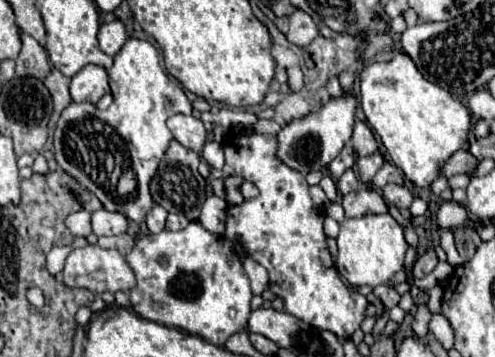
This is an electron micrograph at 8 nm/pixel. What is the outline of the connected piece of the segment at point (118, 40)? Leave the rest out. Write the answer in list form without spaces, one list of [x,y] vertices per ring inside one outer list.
[[[115,19],[115,21],[111,21],[111,23],[103,23],[103,25],[99,27],[97,39],[99,39],[101,51],[113,57],[113,55],[123,47],[123,43],[125,43],[125,39],[127,39],[125,23],[123,23],[121,19]]]

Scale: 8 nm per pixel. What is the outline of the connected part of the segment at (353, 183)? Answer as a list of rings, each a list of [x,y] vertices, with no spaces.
[[[353,169],[345,171],[345,173],[339,177],[339,181],[337,181],[337,191],[339,191],[341,195],[347,195],[347,193],[351,193],[351,191],[357,191],[359,187],[361,187],[361,181],[359,181],[359,177],[357,177],[357,173],[355,173]]]

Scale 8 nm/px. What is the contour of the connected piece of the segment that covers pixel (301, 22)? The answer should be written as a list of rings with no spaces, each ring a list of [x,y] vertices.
[[[295,9],[295,13],[289,15],[289,31],[287,41],[299,47],[307,47],[315,37],[319,35],[315,21],[301,9]]]

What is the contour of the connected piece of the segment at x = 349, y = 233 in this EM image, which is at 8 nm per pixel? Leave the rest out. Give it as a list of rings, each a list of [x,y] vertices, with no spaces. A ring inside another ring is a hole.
[[[363,215],[357,219],[345,219],[337,237],[337,271],[353,287],[359,285],[387,285],[391,277],[403,269],[403,259],[407,251],[407,241],[403,237],[403,227],[389,215]]]

